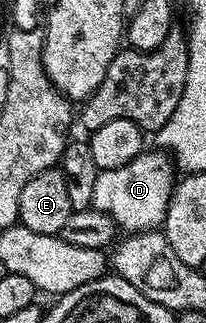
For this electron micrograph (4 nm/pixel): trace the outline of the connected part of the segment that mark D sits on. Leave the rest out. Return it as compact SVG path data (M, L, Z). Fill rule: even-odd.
M152 148L122 168L101 170L94 180L91 209L106 212L124 232L143 232L163 227L174 189L174 162L167 153ZM149 153L149 154L148 154Z

